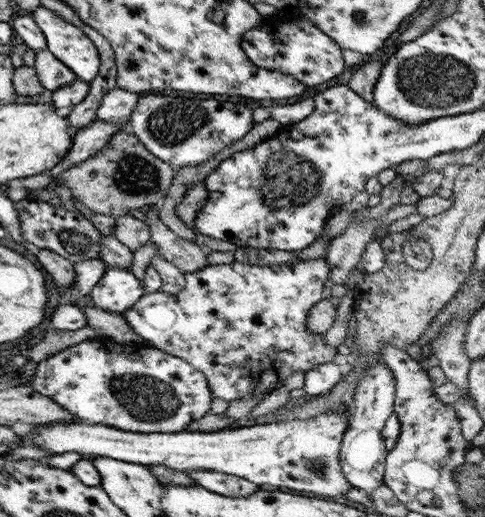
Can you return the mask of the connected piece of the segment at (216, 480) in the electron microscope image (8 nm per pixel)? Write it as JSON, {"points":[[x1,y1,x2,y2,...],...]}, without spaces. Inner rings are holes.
{"points":[[185,471,195,485,211,493,218,493,225,497,247,497,261,487,235,475,227,475,218,471]]}

